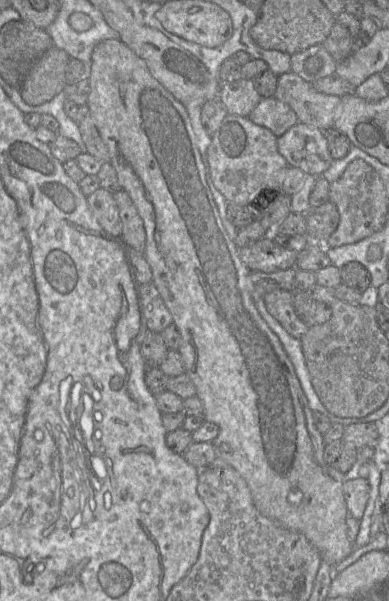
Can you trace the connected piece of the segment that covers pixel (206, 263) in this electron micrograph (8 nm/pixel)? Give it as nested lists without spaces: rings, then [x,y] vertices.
[[[120,38],[104,40],[94,47],[87,79],[90,91],[86,106],[100,137],[107,146],[110,163],[117,173],[118,182],[122,190],[133,201],[139,216],[143,220],[146,234],[144,257],[152,271],[151,282],[171,313],[173,324],[180,333],[181,344],[178,351],[185,366],[184,373],[195,384],[196,396],[204,404],[204,420],[213,422],[219,427],[219,434],[211,442],[215,448],[217,463],[233,467],[245,479],[251,491],[254,505],[263,516],[284,528],[303,534],[319,551],[321,559],[334,567],[348,557],[355,548],[354,543],[350,542],[347,536],[346,519],[349,516],[349,512],[343,494],[343,482],[346,476],[324,461],[326,445],[323,440],[323,434],[317,430],[314,424],[314,412],[309,407],[294,366],[285,353],[278,336],[263,320],[255,306],[251,271],[241,261],[239,248],[229,238],[223,226],[217,204],[206,180],[205,167],[186,107],[151,75],[145,61],[128,48]]]

